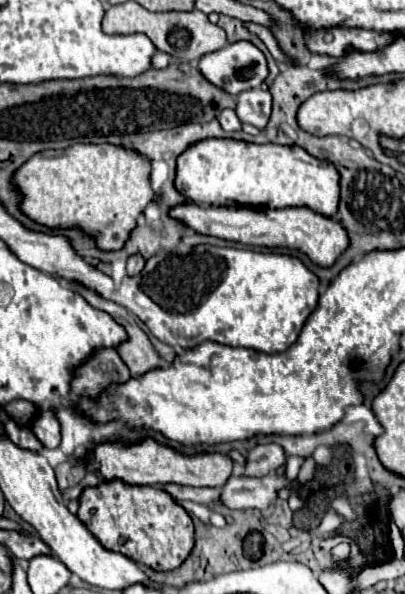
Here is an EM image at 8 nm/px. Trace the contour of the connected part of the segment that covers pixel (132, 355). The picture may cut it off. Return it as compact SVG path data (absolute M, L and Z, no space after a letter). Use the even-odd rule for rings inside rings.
M67 283L73 291L77 291L89 305L93 305L99 311L109 313L117 323L121 323L121 327L127 331L127 339L121 341L115 351L119 353L119 357L123 359L123 363L129 367L131 375L143 375L155 367L159 367L159 355L155 353L151 341L147 339L147 335L141 331L141 327L135 323L135 319L129 315L129 311L113 301L103 299L99 293L95 293L93 289L81 285L81 283Z

